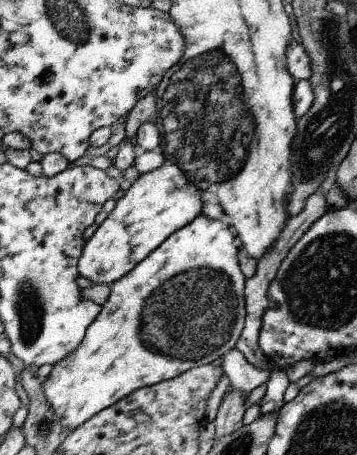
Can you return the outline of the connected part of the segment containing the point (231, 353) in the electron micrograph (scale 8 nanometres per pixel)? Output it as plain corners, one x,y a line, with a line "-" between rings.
230,348
224,356
220,356
220,370
229,380
229,386
238,390
244,397
254,388
262,386
268,380
269,371
254,368
236,348

